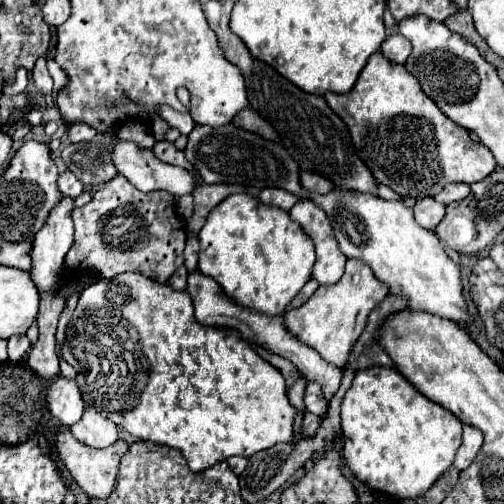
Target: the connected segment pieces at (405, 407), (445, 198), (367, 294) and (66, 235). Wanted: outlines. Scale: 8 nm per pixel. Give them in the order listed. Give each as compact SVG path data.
M374 366L358 370L342 400L342 452L352 474L366 486L390 494L396 500L418 498L454 464L462 442L462 422L446 408L422 396L398 370Z
M446 184L434 198L442 204L450 204L456 200L462 200L470 194L470 186L468 184Z
M348 260L344 276L336 284L320 286L306 304L292 308L282 316L284 326L290 334L294 334L294 338L314 348L326 362L344 368L352 346L366 328L370 312L386 298L386 294L388 288L372 274L370 266L362 260Z
M62 198L56 208L50 212L48 220L44 222L44 226L38 230L38 234L34 236L34 242L32 242L32 248L30 248L30 258L32 258L32 268L30 268L30 274L32 274L32 280L38 288L38 292L50 292L50 290L56 290L61 288L59 286L60 278L58 272L62 268L62 260L66 256L66 252L70 250L72 246L72 236L74 236L74 226L72 226L72 214L74 210L74 202L72 198Z

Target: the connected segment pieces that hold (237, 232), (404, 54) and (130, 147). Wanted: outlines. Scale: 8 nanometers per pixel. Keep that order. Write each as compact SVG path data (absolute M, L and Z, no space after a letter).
M234 194L210 214L200 238L198 270L214 278L224 294L242 308L266 316L282 316L302 286L312 278L314 242L296 226L286 210L266 206L248 194Z
M402 34L388 36L380 46L380 52L384 54L384 58L394 64L404 64L406 58L410 56L410 50L412 50L412 46L410 46L410 42L406 42L406 38Z
M118 140L116 148L114 148L114 154L112 154L112 162L116 164L118 172L122 176L128 178L130 184L134 184L138 190L142 192L154 192L154 190L166 190L174 196L186 196L186 194L192 194L192 190L196 188L196 176L186 170L186 168L180 168L180 166L172 166L172 164L166 164L162 160L158 160L152 150L146 150L146 148L138 148L134 142L124 142L124 140Z

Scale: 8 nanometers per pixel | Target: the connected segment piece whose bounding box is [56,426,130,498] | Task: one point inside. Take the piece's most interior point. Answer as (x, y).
(95, 471)

